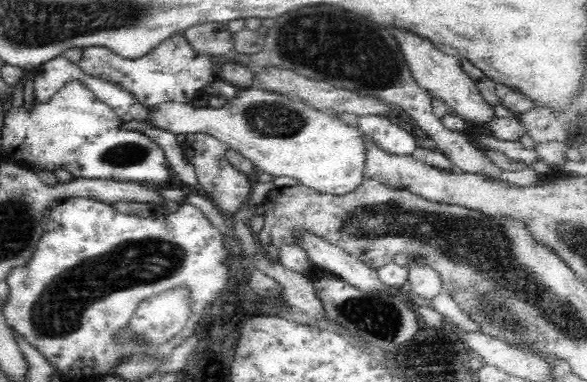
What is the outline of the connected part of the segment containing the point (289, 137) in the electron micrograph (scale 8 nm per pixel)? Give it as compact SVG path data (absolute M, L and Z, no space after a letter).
M248 87L246 89L237 89L234 97L228 99L228 101L219 108L214 108L212 105L206 107L195 108L191 103L180 103L180 102L162 102L154 104L153 106L145 106L145 119L147 123L150 123L152 127L159 127L159 129L164 129L170 131L174 135L188 135L188 133L210 133L212 137L219 139L222 143L228 144L230 149L234 149L240 152L244 157L247 157L252 163L264 173L264 178L261 179L260 183L257 184L257 187L253 189L251 196L244 204L246 207L250 205L248 201L254 201L254 207L263 203L263 201L268 197L271 190L276 189L272 184L271 180L267 179L269 177L288 177L299 181L299 184L304 185L305 187L310 187L315 191L318 191L322 194L329 194L332 196L344 196L348 193L353 193L359 186L363 185L364 182L364 167L366 167L366 155L367 155L367 141L363 132L360 131L360 128L357 125L349 125L340 118L339 114L332 113L325 110L319 110L313 107L306 105L302 100L295 98L289 98L278 93L268 93L268 91L262 91L259 88Z

